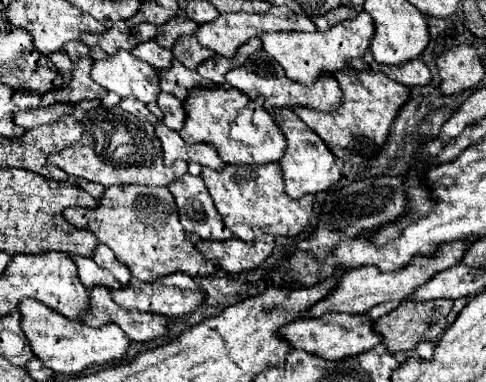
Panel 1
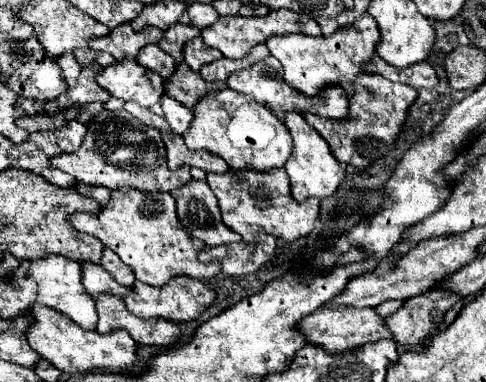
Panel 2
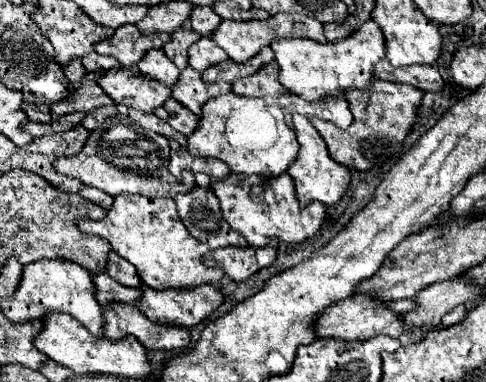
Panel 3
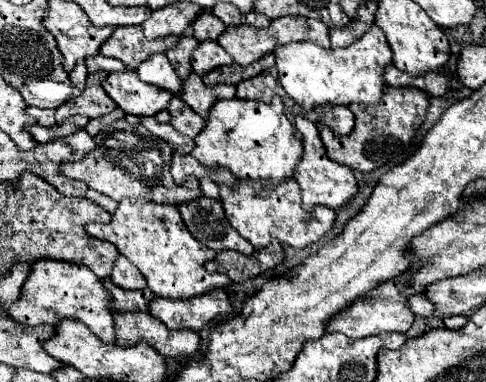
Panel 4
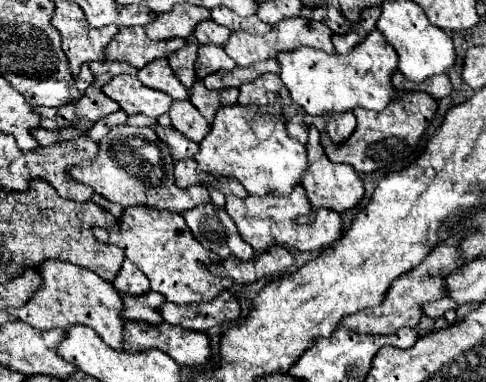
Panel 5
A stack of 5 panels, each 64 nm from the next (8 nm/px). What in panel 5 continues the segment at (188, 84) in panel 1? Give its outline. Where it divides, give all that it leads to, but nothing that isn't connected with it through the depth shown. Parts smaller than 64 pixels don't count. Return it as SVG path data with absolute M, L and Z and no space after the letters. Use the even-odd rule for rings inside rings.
M198 80L196 86L190 92L190 102L198 108L198 112L208 120L208 124L212 126L214 122L214 114L220 110L222 106L222 96L218 92L208 92L208 88L204 88L204 84Z

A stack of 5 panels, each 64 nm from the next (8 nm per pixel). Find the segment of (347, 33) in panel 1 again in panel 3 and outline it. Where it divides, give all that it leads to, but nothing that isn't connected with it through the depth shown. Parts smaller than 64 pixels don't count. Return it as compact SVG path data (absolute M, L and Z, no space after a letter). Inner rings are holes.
M372 20L364 22L356 34L336 44L316 44L312 40L276 40L272 50L280 66L280 84L290 94L296 94L306 102L316 102L326 96L340 96L350 88L370 90L374 80L374 66L386 58L384 34Z

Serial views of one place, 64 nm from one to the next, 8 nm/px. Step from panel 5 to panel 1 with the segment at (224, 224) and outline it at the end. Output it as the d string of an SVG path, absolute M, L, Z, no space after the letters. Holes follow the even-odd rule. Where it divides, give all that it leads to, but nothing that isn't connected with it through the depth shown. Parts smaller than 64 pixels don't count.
M186 174L180 180L172 182L168 190L176 200L180 224L184 226L186 232L192 232L202 240L212 240L212 242L214 240L222 242L232 238L232 232L224 228L224 222L220 220L220 214L216 212L214 200L202 178Z

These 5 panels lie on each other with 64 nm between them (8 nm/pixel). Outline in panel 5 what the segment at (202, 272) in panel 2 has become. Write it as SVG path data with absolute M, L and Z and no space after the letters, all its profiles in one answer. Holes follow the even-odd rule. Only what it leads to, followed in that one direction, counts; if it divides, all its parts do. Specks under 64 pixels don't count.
M142 206L124 208L118 232L106 232L100 228L94 228L94 232L96 236L106 234L106 240L110 244L120 246L126 258L132 260L150 278L150 288L166 296L168 302L174 304L212 302L230 284L230 280L218 276L214 276L212 282L208 282L208 274L212 274L208 270L208 264L214 262L212 252L206 250L192 236L190 228L186 226L180 214L172 214L168 210L156 210L156 208L142 208Z

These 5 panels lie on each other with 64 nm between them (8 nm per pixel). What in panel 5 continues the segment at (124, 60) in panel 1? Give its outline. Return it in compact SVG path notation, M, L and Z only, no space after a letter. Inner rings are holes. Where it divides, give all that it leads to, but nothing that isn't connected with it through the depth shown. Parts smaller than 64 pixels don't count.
M128 74L114 76L102 90L108 98L116 100L126 114L144 114L150 118L158 118L172 106L170 96L146 88L144 84L140 84L138 78Z

